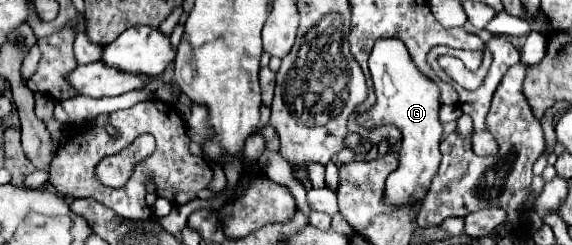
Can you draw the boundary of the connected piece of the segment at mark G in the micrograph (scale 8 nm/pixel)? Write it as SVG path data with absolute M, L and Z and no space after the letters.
M397 37L375 41L369 55L369 71L377 99L371 109L357 117L357 123L363 129L375 129L379 125L391 123L403 135L399 149L399 169L393 171L387 179L385 201L391 207L405 205L407 201L423 201L427 195L427 185L431 185L441 161L439 143L443 137L443 125L439 121L439 87L425 73L421 73L417 65L413 65L405 43Z

